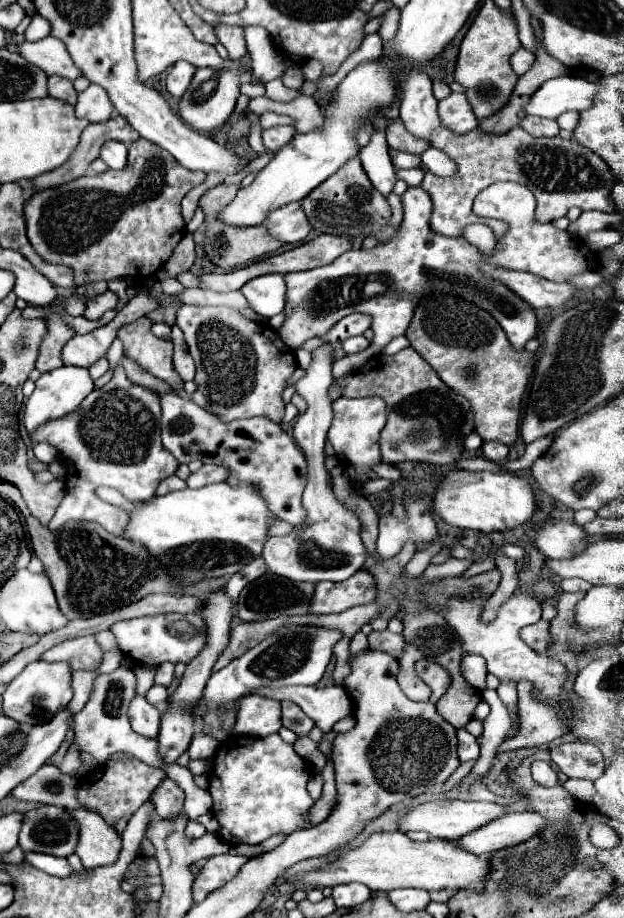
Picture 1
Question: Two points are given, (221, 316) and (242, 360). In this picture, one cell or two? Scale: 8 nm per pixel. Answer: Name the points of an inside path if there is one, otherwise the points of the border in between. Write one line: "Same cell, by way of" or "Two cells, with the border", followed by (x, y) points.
Same cell, by way of (245, 332)

